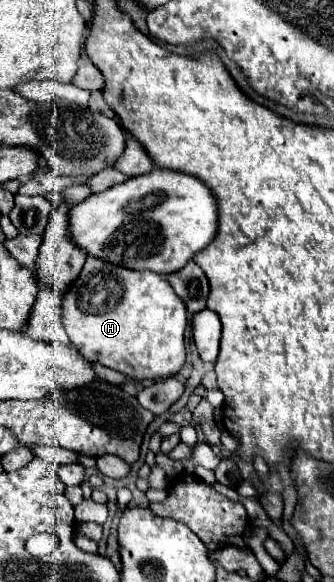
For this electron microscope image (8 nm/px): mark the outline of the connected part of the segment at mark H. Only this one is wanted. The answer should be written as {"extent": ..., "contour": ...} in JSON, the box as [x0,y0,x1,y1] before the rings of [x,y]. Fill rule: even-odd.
{"extent":[62,256,186,378],"contour":[[[88,256],[82,274],[62,298],[62,318],[70,342],[84,358],[128,378],[170,378],[184,366],[186,306],[160,274],[136,272]]]}

